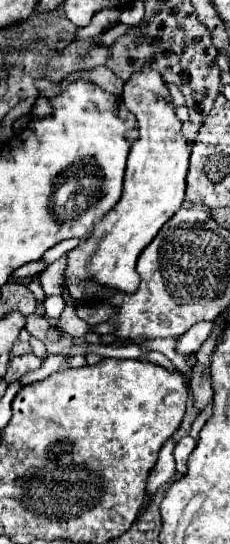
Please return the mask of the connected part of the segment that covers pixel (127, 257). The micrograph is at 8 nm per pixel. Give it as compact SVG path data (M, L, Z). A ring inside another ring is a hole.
M144 66L142 72L132 74L132 78L128 82L124 82L124 92L122 92L122 100L128 106L130 112L136 114L138 120L138 132L140 136L132 142L130 154L128 154L128 166L126 166L126 176L124 176L124 192L120 202L102 218L96 222L94 232L88 240L80 242L70 254L68 254L68 268L64 272L64 282L62 282L62 298L66 300L66 304L76 306L82 298L82 290L78 286L80 280L96 280L102 286L110 286L122 292L134 292L140 284L140 278L136 274L136 260L138 254L152 242L152 238L158 234L158 230L178 212L178 208L184 202L184 194L186 194L186 174L188 174L188 160L190 160L190 142L182 136L182 122L176 116L176 106L172 104L172 96L170 90L164 82L164 78L160 78L160 74L156 70L152 70L150 66Z

